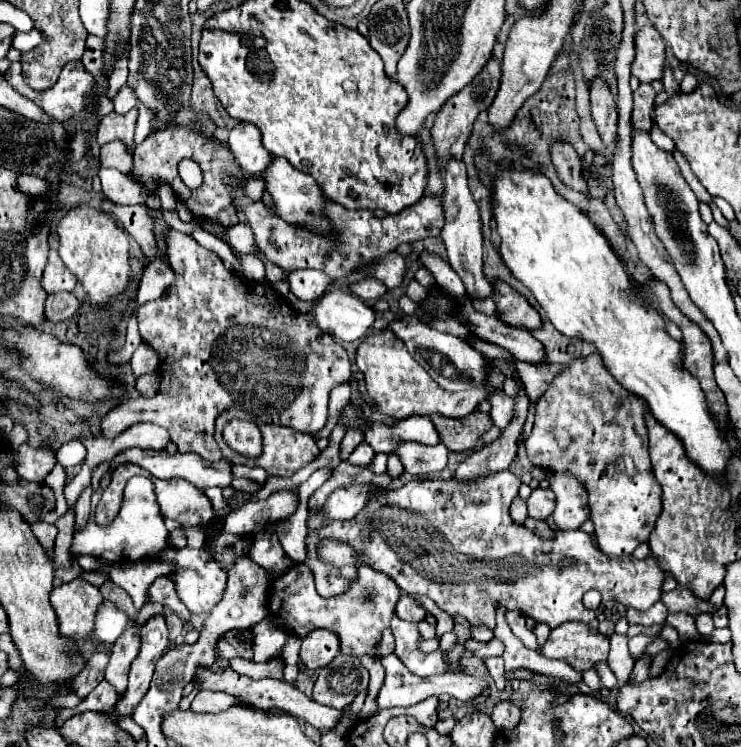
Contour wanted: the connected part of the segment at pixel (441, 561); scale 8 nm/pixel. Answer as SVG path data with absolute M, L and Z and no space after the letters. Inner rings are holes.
M505 470L505 472L499 472L499 474L491 474L491 476L479 478L479 480L475 480L475 482L459 482L459 480L455 480L455 478L453 478L453 480L411 480L411 482L407 482L407 484L395 488L395 490L385 490L385 492L375 494L375 498L373 498L353 520L349 520L349 522L331 522L331 524L325 526L323 530L313 532L313 534L307 536L307 560L305 560L305 564L307 564L307 566L313 570L313 574L315 574L317 592L319 592L321 596L327 596L327 598L345 592L347 586L349 586L349 582L355 578L357 566L359 566L359 564L367 564L367 566L371 566L371 568L375 568L375 570L379 570L379 572L389 574L389 576L397 582L397 586L399 586L403 592L427 596L427 598L431 598L443 612L447 612L447 614L459 614L459 616L463 616L465 620L469 620L471 624L475 624L475 626L485 624L485 626L491 628L491 630L495 630L495 610L497 610L499 606L503 606L505 610L519 610L519 612L523 612L525 616L531 616L535 622L545 622L545 624L549 624L551 628L557 628L557 626L561 626L563 622L571 622L571 620L590 622L596 618L596 614L601 614L604 611L603 608L605 608L605 604L610 600L615 600L619 602L619 604L627 606L627 608L647 610L649 606L653 606L653 604L661 598L661 592L663 592L661 586L663 586L663 580L665 580L665 570L657 564L657 560L655 560L653 554L649 554L645 560L637 560L637 558L633 558L633 556L627 556L627 558L607 558L607 554L603 554L603 550L599 550L599 546L595 544L595 536L593 536L593 534L587 534L587 532L583 532L583 530L575 530L575 532L561 532L561 530L555 530L555 538L541 538L539 534L535 534L533 530L525 528L523 524L515 524L515 522L511 520L511 516L509 516L509 508L511 508L513 498L515 498L517 492L519 492L519 486L521 486L521 478L515 476L513 472ZM327 538L329 538L329 540L343 542L343 544L349 544L349 546L361 556L361 560L359 560L357 564L347 566L347 568L333 568L333 566L327 566L327 564L319 562L319 556L317 556L315 546L317 546L319 540L327 540ZM593 588L601 592L602 601L600 603L601 605L599 605L596 610L591 611L583 606L581 598L583 598L583 594L585 594L587 590L593 590Z

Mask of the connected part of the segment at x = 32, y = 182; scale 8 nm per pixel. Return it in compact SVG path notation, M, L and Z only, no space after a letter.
M21 174L19 176L19 190L23 190L25 194L45 194L49 190L49 184L43 180L43 178L37 178L37 176L27 176L27 174Z

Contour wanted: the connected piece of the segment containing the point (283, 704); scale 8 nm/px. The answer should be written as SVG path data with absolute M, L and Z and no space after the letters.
M197 666L197 672L195 672L195 680L199 684L199 690L211 690L211 692L225 692L225 694L231 694L235 698L239 698L241 704L251 704L255 708L261 708L261 710L271 710L271 708L277 708L277 710L283 710L295 718L301 718L305 722L309 722L311 726L315 728L321 728L321 730L331 730L337 720L341 718L341 710L335 710L335 708L329 708L329 706L321 706L317 702L313 702L311 698L307 698L303 692L299 692L293 684L285 682L285 680L275 680L275 678L259 678L259 680L253 680L249 676L241 676L237 674L235 670L231 668L225 668L221 672L213 672L211 668L207 666Z

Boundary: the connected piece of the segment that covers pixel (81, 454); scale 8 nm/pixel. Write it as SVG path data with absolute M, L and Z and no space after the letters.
M73 440L73 442L63 444L55 454L57 454L59 464L63 464L65 468L71 468L71 466L77 466L77 464L81 464L85 460L87 450L79 440Z

